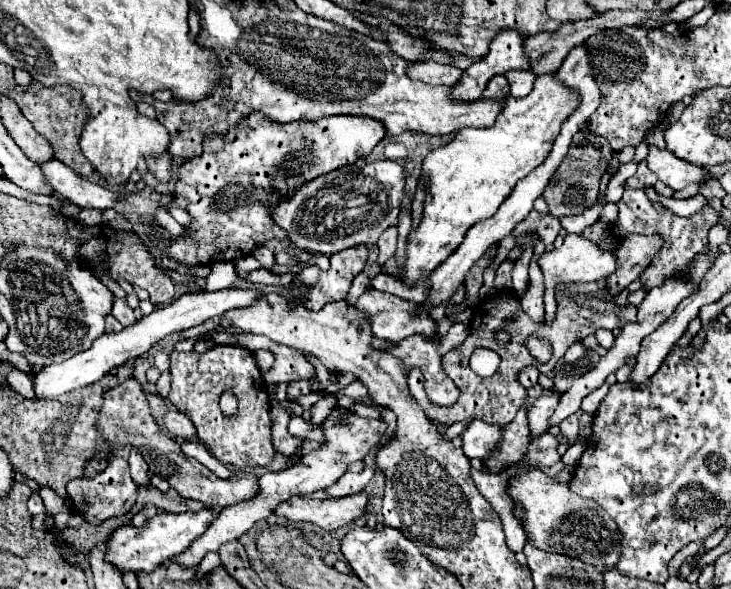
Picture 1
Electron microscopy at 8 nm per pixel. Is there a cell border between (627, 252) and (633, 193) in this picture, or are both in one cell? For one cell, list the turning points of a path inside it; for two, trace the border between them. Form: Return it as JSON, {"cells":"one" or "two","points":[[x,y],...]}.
{"cells":"two","points":[[615,250],[619,247],[620,239],[625,238],[629,234],[661,235],[663,247],[652,259],[650,266],[640,275],[640,278]]}

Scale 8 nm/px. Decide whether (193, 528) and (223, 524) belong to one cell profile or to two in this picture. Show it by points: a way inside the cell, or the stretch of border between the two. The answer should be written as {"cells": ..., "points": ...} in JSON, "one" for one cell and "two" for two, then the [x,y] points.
{"cells":"two","points":[[171,562],[176,555],[181,555],[184,551],[187,551],[192,546],[192,543],[206,532],[209,524],[216,519],[219,510]]}

